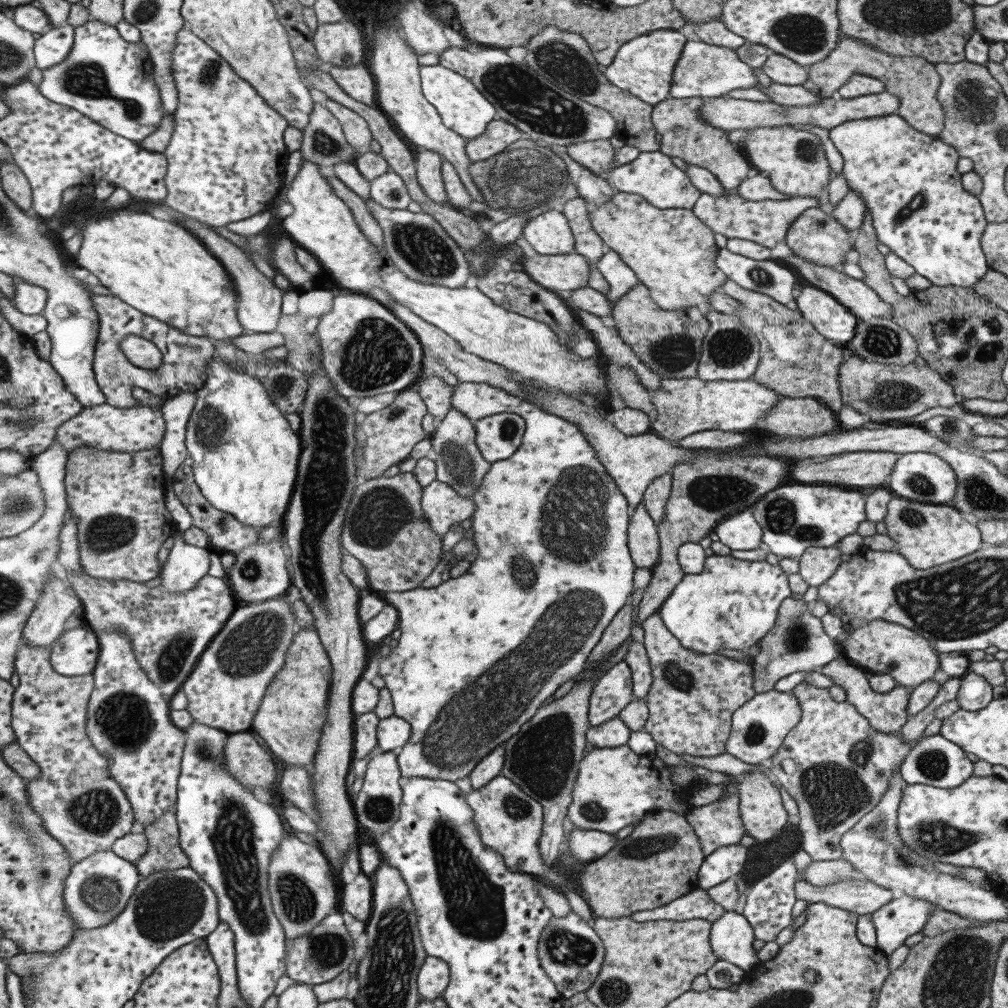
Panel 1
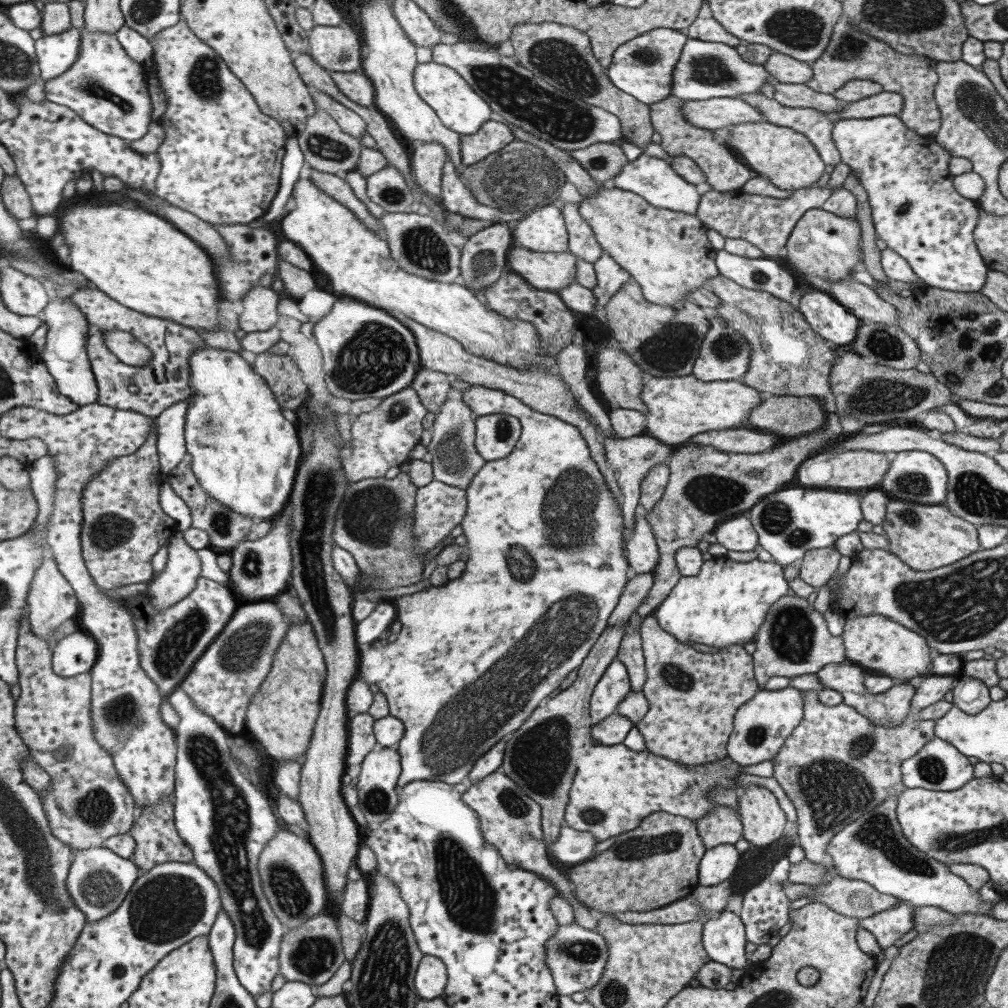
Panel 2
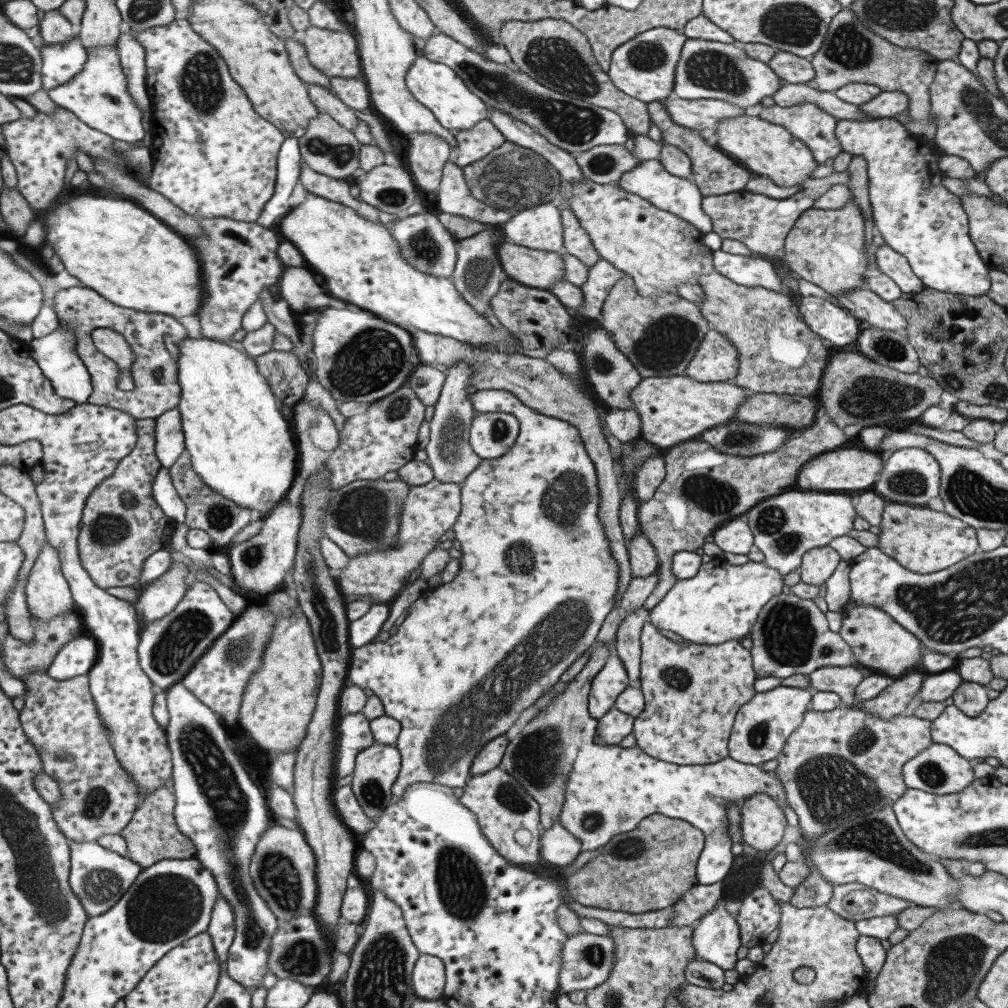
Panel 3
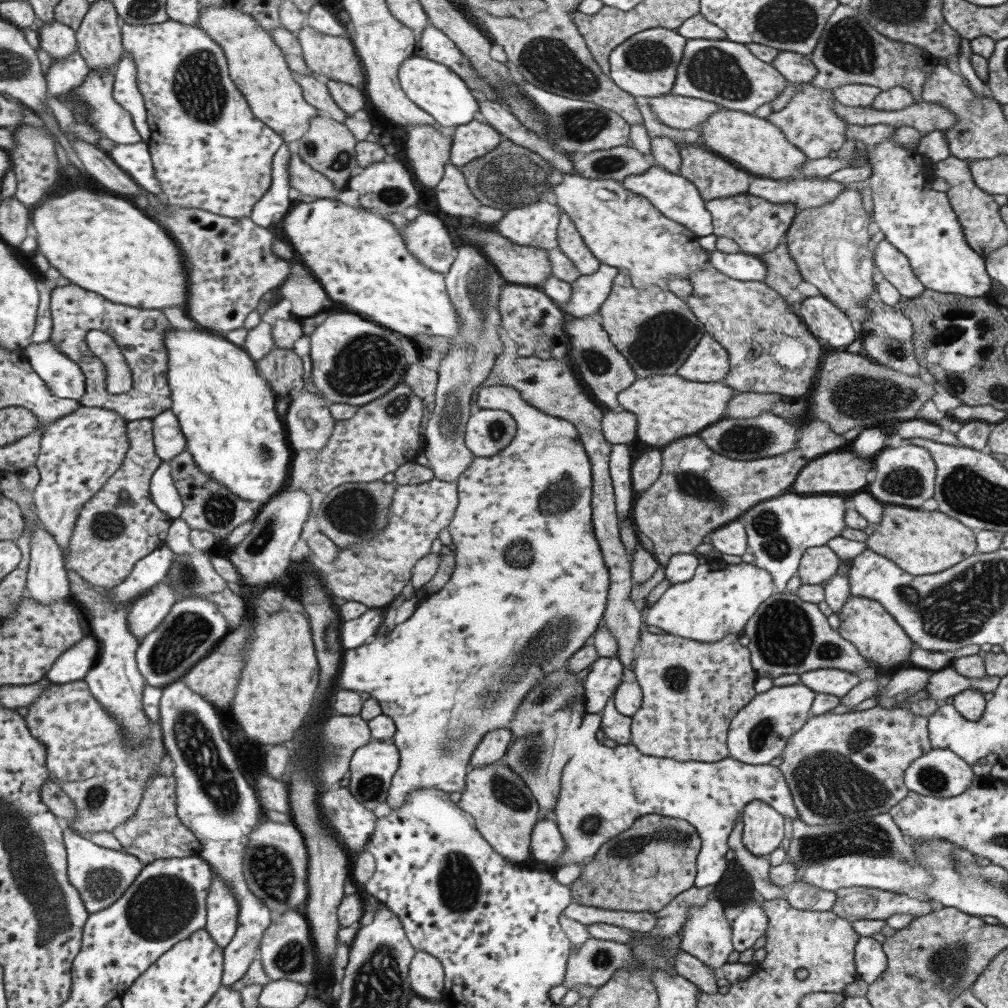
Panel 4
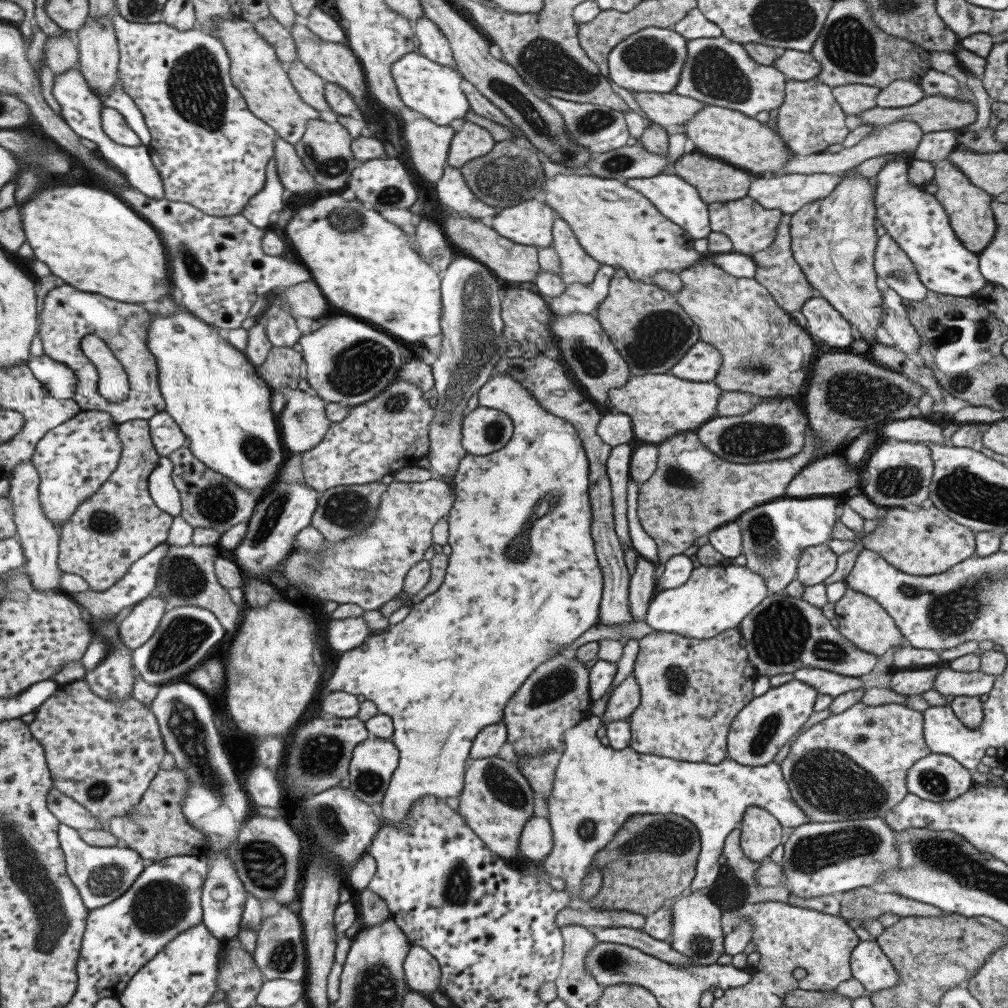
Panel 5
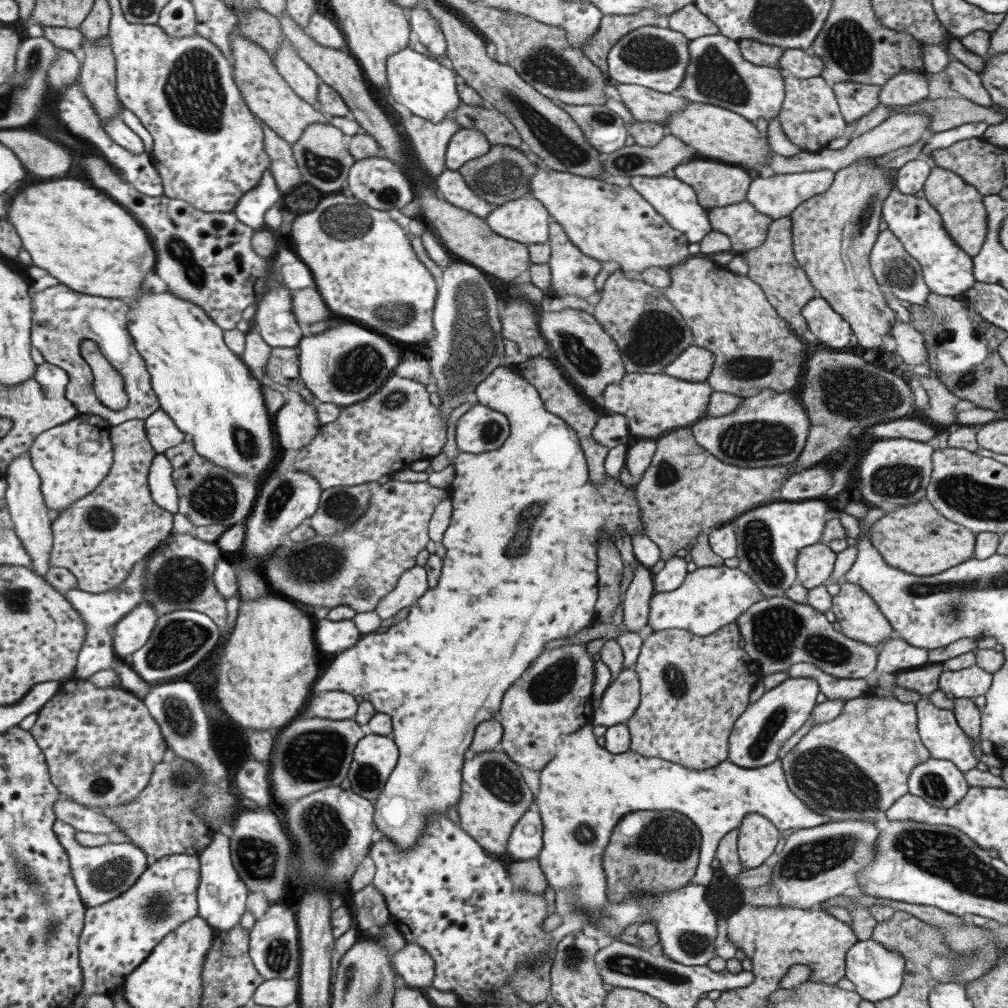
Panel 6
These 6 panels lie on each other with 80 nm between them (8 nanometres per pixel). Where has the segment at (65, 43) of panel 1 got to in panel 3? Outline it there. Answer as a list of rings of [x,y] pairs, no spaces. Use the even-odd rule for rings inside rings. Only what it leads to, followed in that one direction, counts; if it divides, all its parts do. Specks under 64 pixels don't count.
[[[79,35],[77,38],[69,40],[67,44],[44,46],[41,52],[44,61],[43,88],[46,92],[75,80],[75,76],[79,76],[79,72],[83,72],[83,67],[89,60],[88,52]]]

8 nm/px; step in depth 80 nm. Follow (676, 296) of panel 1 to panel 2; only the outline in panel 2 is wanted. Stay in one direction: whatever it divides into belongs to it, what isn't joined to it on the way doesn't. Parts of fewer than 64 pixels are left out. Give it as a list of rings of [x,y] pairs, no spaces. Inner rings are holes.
[[[598,188],[589,196],[583,196],[578,203],[579,214],[593,231],[602,252],[624,268],[639,286],[643,298],[661,306],[677,306],[680,300],[686,300],[687,293],[704,287],[707,279],[718,275],[714,265],[716,250],[707,241],[707,228],[695,216],[682,212],[658,209],[645,202],[640,196],[618,188]]]

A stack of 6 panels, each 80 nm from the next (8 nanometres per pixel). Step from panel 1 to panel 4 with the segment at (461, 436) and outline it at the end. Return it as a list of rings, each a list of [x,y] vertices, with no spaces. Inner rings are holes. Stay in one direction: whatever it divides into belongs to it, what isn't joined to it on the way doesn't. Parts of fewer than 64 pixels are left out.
[[[463,243],[456,255],[451,270],[446,275],[449,298],[454,302],[462,320],[464,330],[451,339],[452,348],[447,357],[439,360],[440,382],[435,402],[425,432],[427,448],[425,454],[439,480],[455,482],[469,470],[476,454],[466,444],[468,422],[473,411],[471,398],[491,376],[497,357],[505,350],[499,338],[499,325],[503,326],[500,313],[500,296],[505,277],[497,265],[475,243]]]

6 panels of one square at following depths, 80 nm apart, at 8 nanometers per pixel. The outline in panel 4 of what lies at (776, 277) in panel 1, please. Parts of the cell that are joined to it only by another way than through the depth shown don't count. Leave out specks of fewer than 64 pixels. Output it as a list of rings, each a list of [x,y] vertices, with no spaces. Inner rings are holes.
[[[714,250],[709,253],[708,263],[721,274],[741,282],[762,282],[766,275],[762,260],[748,253],[725,254]]]

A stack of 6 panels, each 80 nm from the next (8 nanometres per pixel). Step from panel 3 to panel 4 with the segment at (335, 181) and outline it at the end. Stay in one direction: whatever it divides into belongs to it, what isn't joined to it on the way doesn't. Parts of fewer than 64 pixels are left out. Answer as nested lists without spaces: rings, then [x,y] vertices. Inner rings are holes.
[[[296,149],[291,150],[290,177],[292,188],[317,199],[339,198],[344,191],[337,188],[337,185],[324,174],[304,162]]]

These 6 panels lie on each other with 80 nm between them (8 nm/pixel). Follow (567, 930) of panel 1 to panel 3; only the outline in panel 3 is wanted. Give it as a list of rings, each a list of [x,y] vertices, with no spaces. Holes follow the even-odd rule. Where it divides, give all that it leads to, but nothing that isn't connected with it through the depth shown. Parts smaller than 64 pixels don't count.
[[[582,931],[574,935],[566,935],[560,948],[560,982],[559,991],[563,991],[573,1004],[584,1003],[586,992],[603,984],[609,978],[613,968],[614,944],[609,936],[601,936]]]

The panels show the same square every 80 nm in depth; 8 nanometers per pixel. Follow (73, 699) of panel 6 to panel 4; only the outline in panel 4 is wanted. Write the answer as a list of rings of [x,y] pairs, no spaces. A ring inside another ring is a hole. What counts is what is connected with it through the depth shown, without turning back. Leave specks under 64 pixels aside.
[[[85,679],[67,684],[40,681],[36,685],[40,689],[39,700],[28,708],[24,719],[28,721],[32,735],[46,746],[51,780],[61,786],[78,810],[78,817],[68,825],[74,832],[88,838],[93,832],[115,831],[136,814],[145,791],[156,776],[161,758],[168,752],[164,745],[162,724],[152,720],[152,736],[148,740],[142,740],[140,744],[132,744],[126,738],[126,732],[120,722],[108,712],[96,696],[93,696],[92,689]]]

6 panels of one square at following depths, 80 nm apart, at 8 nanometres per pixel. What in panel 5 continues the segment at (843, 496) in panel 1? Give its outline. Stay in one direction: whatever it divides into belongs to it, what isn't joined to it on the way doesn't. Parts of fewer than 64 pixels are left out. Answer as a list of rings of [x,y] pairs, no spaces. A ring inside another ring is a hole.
[[[782,496],[745,511],[734,521],[741,532],[740,550],[746,560],[745,568],[765,580],[769,594],[782,593],[796,578],[797,560],[803,550],[829,540],[839,508],[831,497],[794,499]]]

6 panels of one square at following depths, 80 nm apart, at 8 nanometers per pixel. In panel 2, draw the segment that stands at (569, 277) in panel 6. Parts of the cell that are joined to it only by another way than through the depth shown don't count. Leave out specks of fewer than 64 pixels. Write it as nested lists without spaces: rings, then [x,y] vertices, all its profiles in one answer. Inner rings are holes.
[[[565,203],[560,212],[567,226],[568,251],[576,257],[594,263],[602,255],[602,248],[589,225],[579,214],[578,203]]]

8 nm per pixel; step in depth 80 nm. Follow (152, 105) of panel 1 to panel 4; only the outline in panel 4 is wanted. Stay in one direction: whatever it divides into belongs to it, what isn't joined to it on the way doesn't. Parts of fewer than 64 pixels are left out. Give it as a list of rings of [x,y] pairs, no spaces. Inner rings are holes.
[[[90,72],[85,84],[75,92],[82,98],[90,113],[90,124],[103,132],[112,141],[121,144],[138,144],[142,141],[131,111],[128,111],[113,96],[116,74],[113,72]]]

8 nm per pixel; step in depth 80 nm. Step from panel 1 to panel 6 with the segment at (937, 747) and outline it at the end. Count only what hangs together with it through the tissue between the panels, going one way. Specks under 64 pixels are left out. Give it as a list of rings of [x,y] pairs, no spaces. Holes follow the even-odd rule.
[[[931,757],[911,770],[906,785],[909,794],[944,809],[959,802],[968,789],[963,773],[951,761]]]

